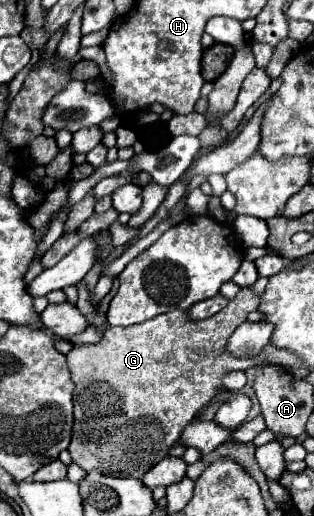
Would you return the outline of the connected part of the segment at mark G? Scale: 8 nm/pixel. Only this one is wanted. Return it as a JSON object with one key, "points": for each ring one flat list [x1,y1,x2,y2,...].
{"points":[[246,287,240,289,240,293,220,313,208,317,206,321,190,321,186,311,172,311,168,315,158,315,130,327,108,327,102,341,94,345,74,345,66,355,72,381,76,385,74,429,72,443,68,447,74,463,84,471,98,471,108,477,142,479,148,469,152,469,156,463,160,463,160,459,168,455,170,447,180,439,184,425,188,425,194,415,214,399,224,373,234,369,250,369,262,363,294,367,296,357,272,345,264,347,264,351,252,359,236,359,224,351,224,345,232,331,246,321,246,315,250,311,256,311,258,303,260,295]]}

